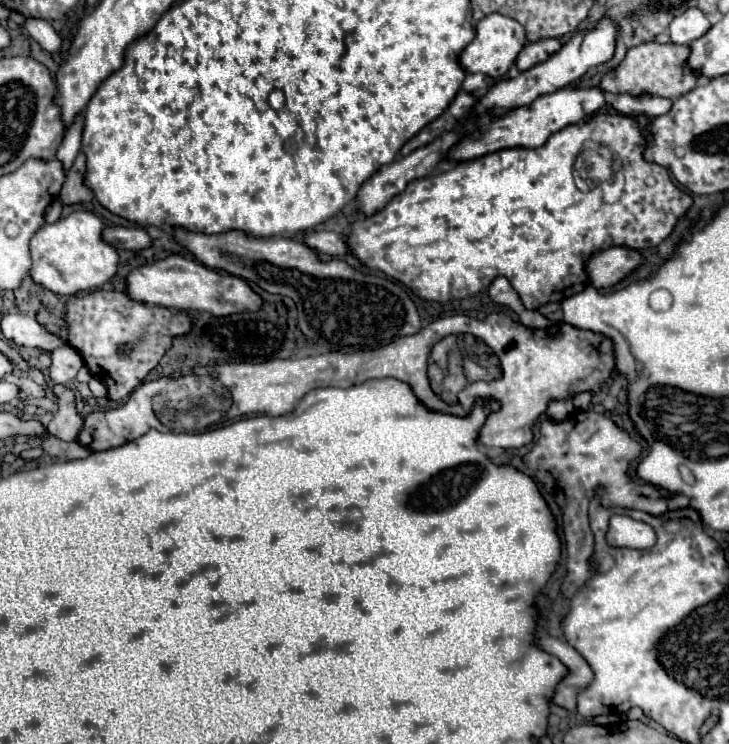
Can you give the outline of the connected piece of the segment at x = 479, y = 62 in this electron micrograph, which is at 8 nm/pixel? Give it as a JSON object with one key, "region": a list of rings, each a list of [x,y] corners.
{"region":[[[490,14],[484,20],[476,24],[476,38],[464,48],[460,54],[460,62],[466,72],[482,72],[490,78],[502,78],[506,76],[508,68],[514,64],[518,52],[526,46],[526,32],[524,26],[516,20],[502,16],[502,14]]]}

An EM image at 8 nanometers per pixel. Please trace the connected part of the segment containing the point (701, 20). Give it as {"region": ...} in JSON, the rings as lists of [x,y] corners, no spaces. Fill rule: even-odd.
{"region":[[[688,8],[680,16],[676,16],[668,30],[670,30],[670,42],[672,44],[690,44],[692,40],[700,38],[712,24],[698,8]]]}

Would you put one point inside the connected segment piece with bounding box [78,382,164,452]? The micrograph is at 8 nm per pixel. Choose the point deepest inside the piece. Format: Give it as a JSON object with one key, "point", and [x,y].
{"point":[102,430]}

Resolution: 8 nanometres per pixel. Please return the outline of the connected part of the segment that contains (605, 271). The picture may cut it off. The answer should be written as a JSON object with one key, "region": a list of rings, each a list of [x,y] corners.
{"region":[[[606,248],[592,254],[586,262],[588,280],[594,288],[610,288],[620,282],[626,274],[630,274],[642,256],[636,250],[628,248]]]}

